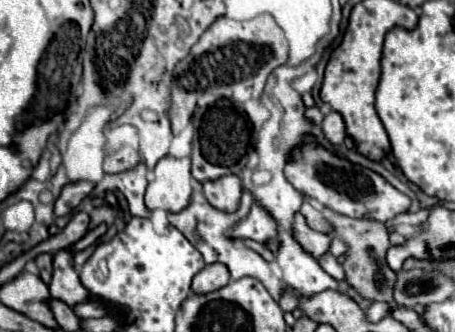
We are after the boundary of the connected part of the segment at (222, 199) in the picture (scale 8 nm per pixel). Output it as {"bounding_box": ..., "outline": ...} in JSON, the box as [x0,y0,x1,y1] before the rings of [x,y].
{"bounding_box":[203,175,243,213],"outline":[[[237,175],[221,177],[217,181],[205,181],[203,195],[215,209],[225,213],[235,213],[241,203],[243,183]]]}

